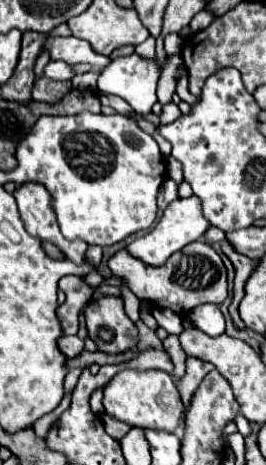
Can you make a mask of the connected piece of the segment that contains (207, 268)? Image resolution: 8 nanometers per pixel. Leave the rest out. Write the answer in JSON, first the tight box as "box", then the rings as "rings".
{"box":[108,240,228,316],"rings":[[[204,240],[192,242],[184,250],[172,254],[172,258],[168,258],[168,262],[164,266],[160,266],[160,268],[144,266],[140,260],[126,254],[126,250],[116,252],[108,260],[108,268],[110,268],[110,272],[114,276],[122,278],[126,282],[126,286],[140,300],[148,300],[156,308],[170,308],[172,312],[182,314],[182,316],[186,316],[198,304],[206,304],[206,302],[222,304],[224,298],[228,296],[226,268],[222,264],[222,258]]]}

